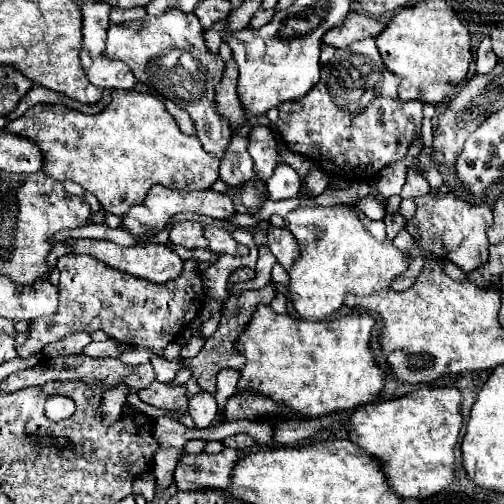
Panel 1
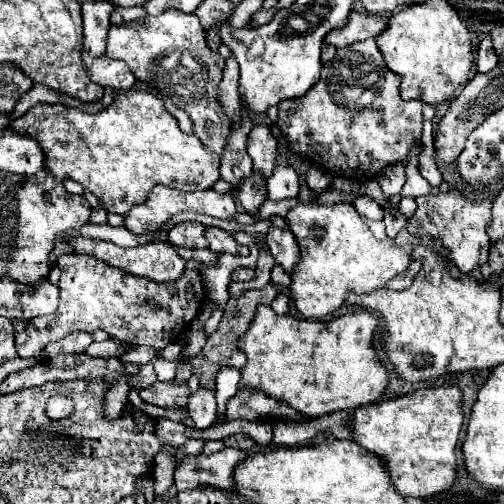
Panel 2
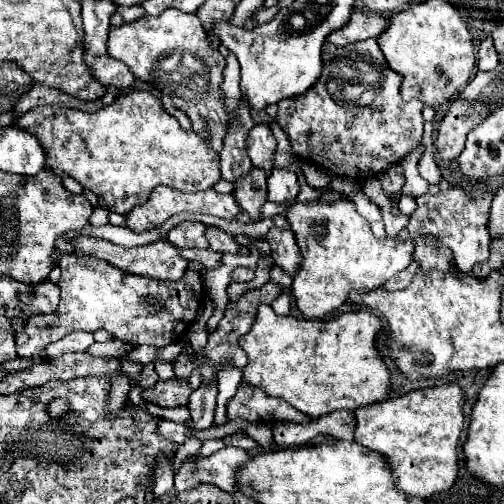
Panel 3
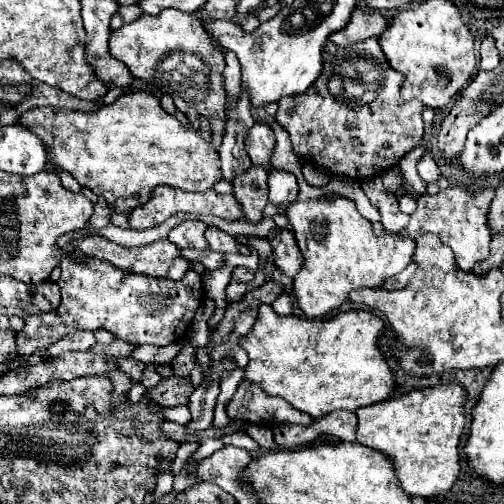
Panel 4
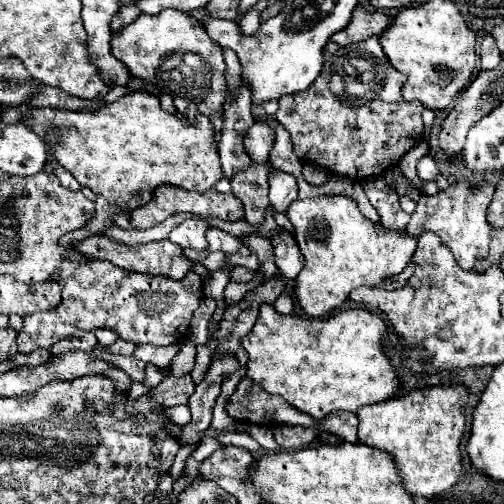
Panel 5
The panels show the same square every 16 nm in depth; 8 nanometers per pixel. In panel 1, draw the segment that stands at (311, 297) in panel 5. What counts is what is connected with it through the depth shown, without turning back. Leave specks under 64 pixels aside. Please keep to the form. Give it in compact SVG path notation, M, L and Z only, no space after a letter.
M352 204L336 206L298 206L286 218L286 228L300 246L300 258L290 270L288 298L306 320L324 320L334 314L352 292L368 296L388 284L408 268L410 250L400 250L392 240L378 242L364 226Z

